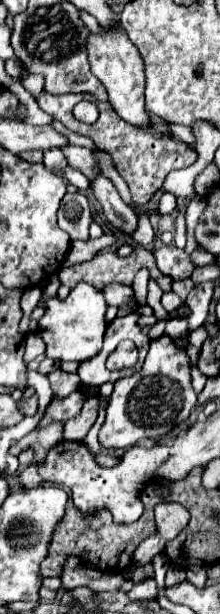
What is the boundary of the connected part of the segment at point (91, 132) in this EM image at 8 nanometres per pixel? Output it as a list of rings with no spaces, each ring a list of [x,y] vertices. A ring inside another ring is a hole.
[[[41,91],[37,97],[35,97],[37,105],[53,115],[57,121],[61,121],[67,129],[75,131],[75,133],[81,133],[81,135],[89,135],[99,147],[103,147],[107,153],[111,153],[113,161],[115,161],[115,169],[119,171],[119,175],[127,181],[129,189],[131,189],[131,195],[133,195],[133,201],[137,205],[147,205],[155,193],[161,191],[163,187],[163,181],[167,177],[169,171],[173,169],[183,169],[183,167],[189,167],[193,165],[193,161],[197,159],[197,153],[187,147],[183,141],[179,141],[177,137],[173,139],[155,139],[147,129],[143,127],[135,127],[135,125],[129,125],[125,123],[109,103],[101,103],[97,101],[93,95],[89,93],[67,93],[67,95],[51,95],[51,93],[45,93]],[[81,99],[87,99],[87,101],[93,101],[97,107],[99,107],[99,119],[93,123],[93,125],[87,125],[87,123],[81,123],[73,117],[73,107],[75,103],[79,103]]]

